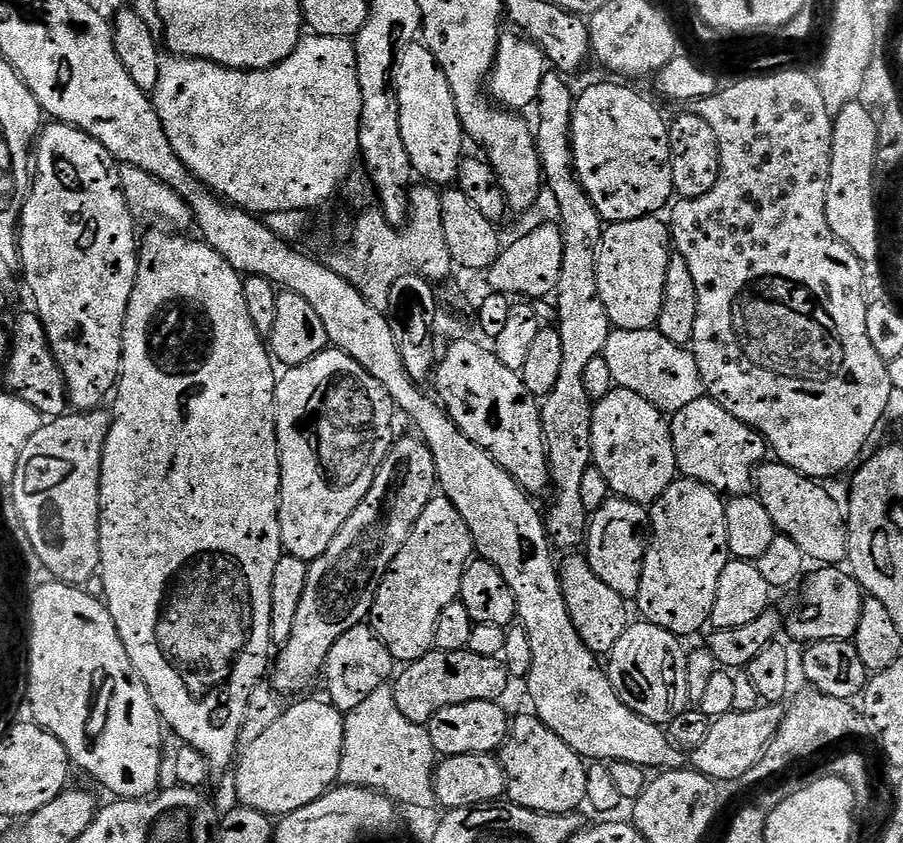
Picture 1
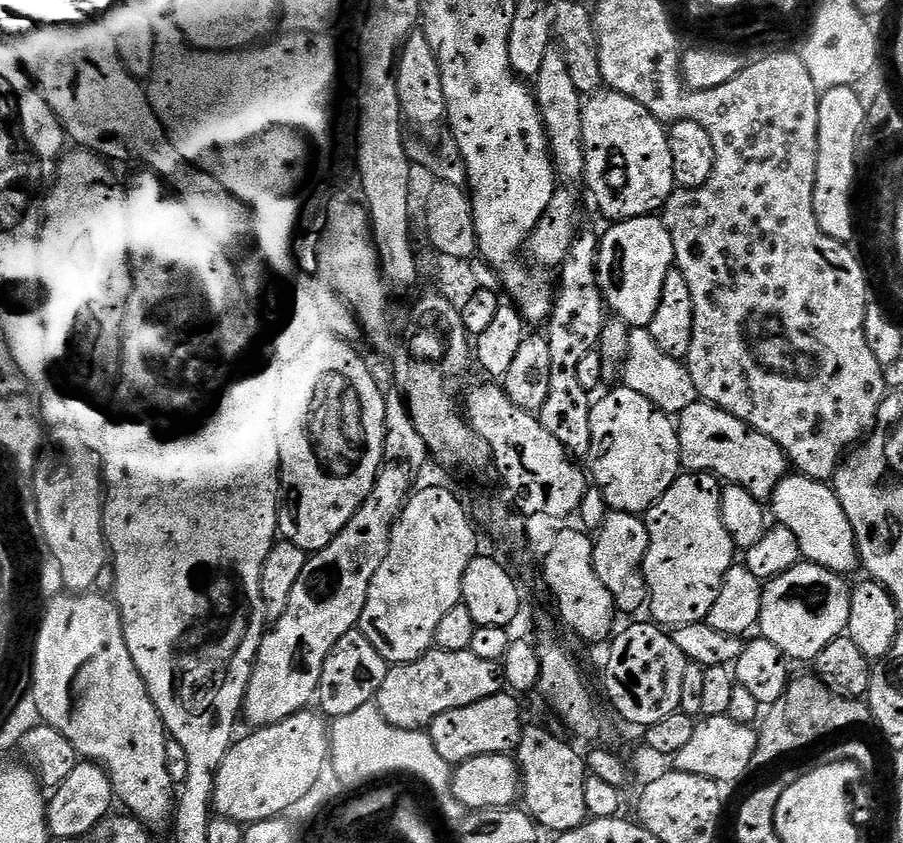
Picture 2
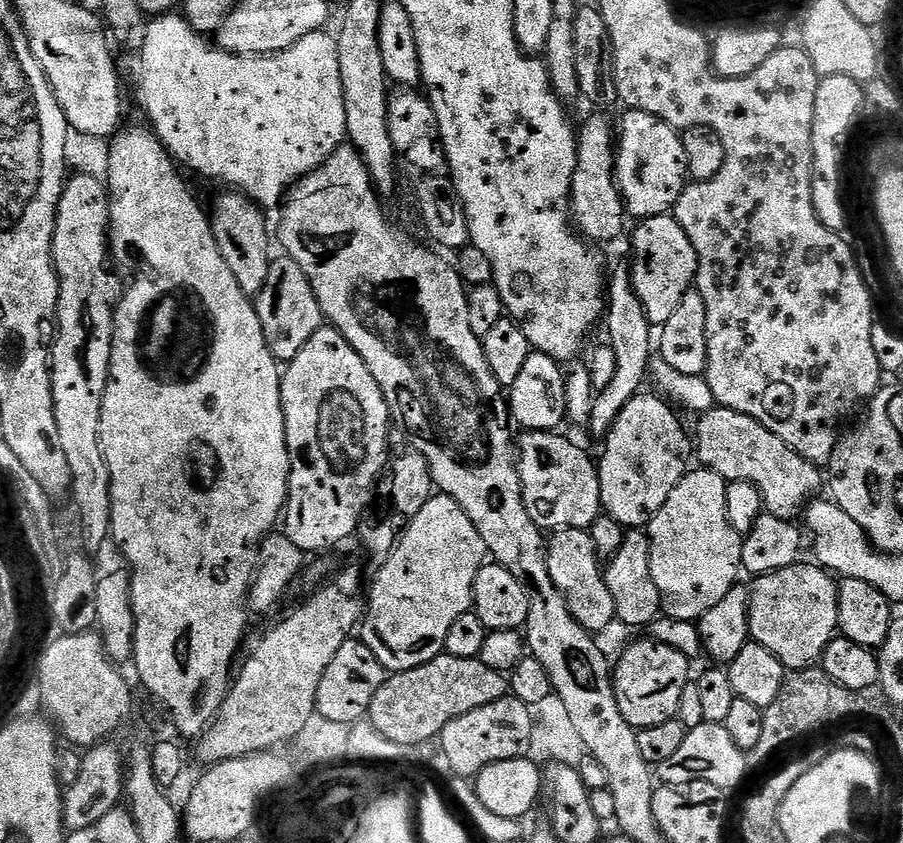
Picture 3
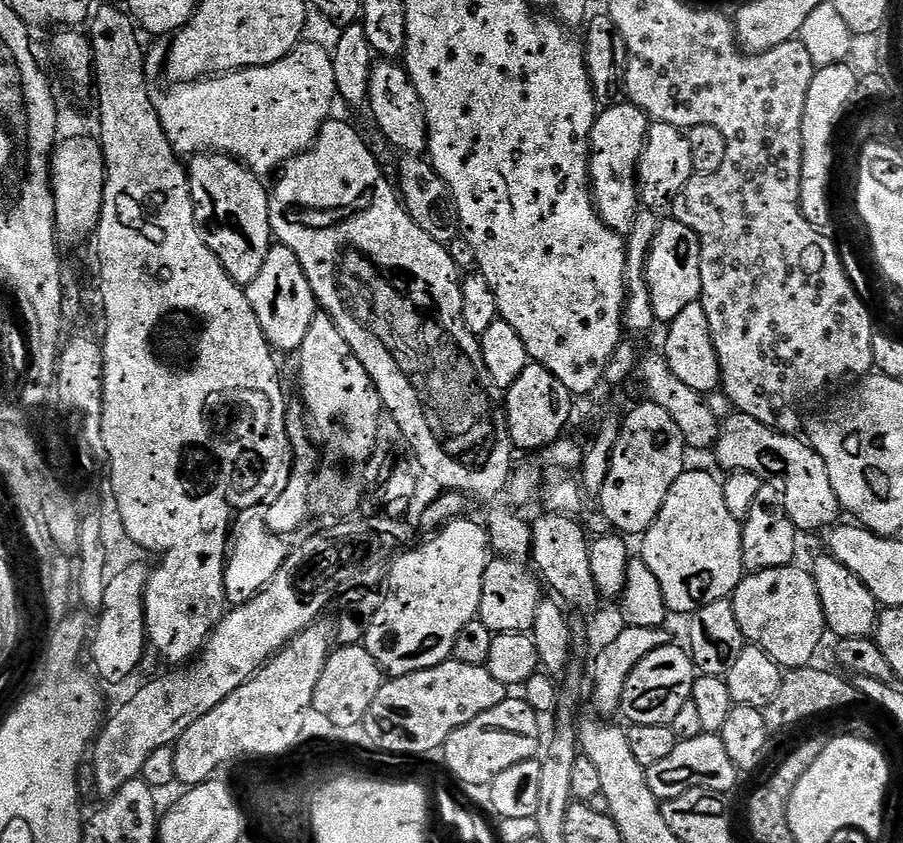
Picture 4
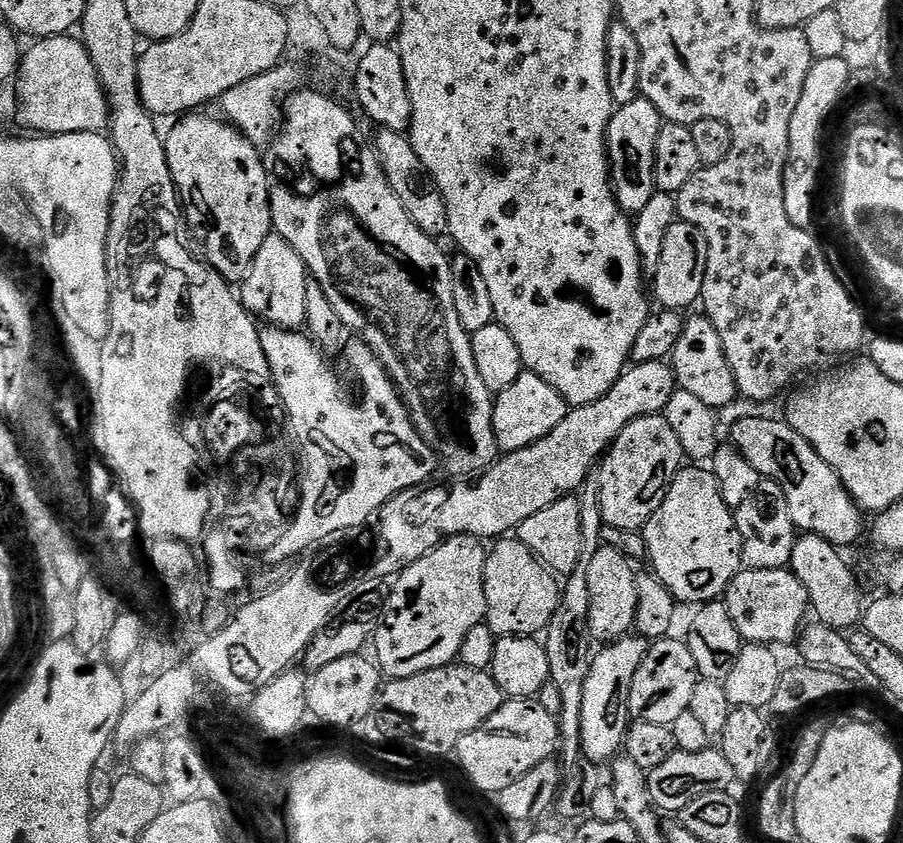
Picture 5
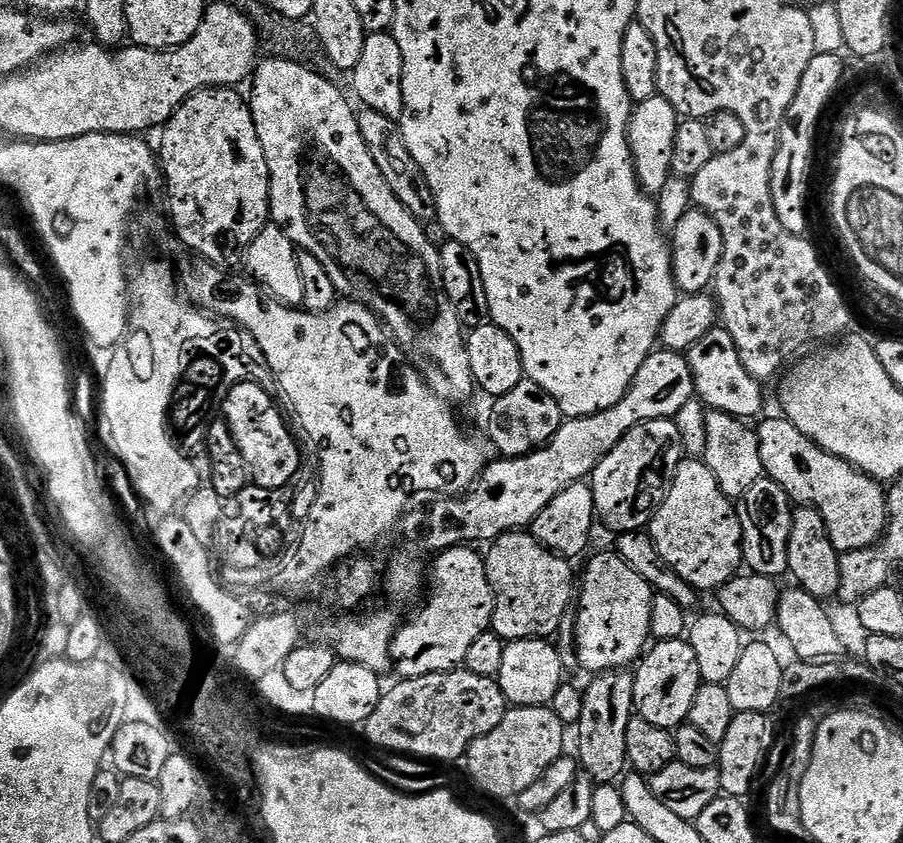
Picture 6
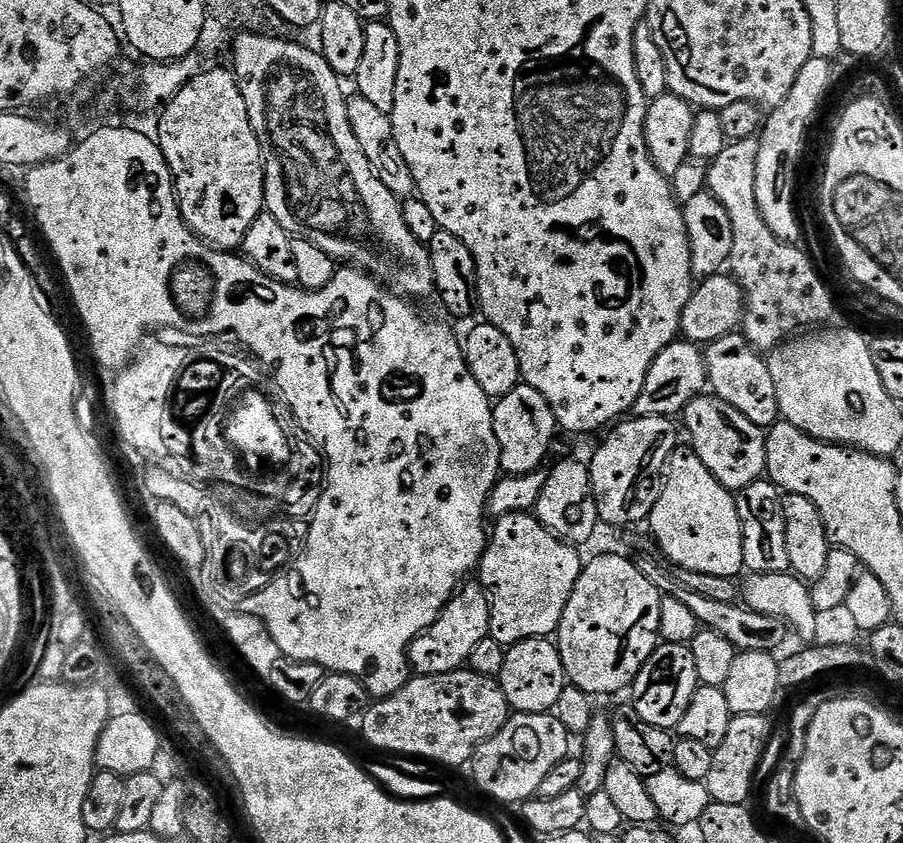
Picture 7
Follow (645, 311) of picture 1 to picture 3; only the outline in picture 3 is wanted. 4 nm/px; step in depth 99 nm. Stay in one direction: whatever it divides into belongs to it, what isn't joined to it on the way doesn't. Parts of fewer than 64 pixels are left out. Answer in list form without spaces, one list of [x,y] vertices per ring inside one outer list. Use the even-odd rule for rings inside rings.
[[[675,215],[650,216],[637,224],[630,256],[632,285],[646,310],[648,323],[662,326],[670,322],[678,302],[696,283],[696,251]]]

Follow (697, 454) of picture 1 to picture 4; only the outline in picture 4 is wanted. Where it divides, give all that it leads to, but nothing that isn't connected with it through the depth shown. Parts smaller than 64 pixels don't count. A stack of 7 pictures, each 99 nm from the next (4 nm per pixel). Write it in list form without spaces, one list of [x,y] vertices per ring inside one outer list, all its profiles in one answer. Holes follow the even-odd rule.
[[[733,411],[721,423],[715,454],[717,462],[725,468],[725,473],[749,472],[761,482],[773,484],[784,495],[786,514],[790,514],[790,522],[794,522],[801,533],[816,532],[819,528],[831,529],[841,519],[840,499],[834,494],[834,486],[830,486],[830,470],[812,449],[812,445],[799,435],[778,432],[758,422],[758,418]]]

